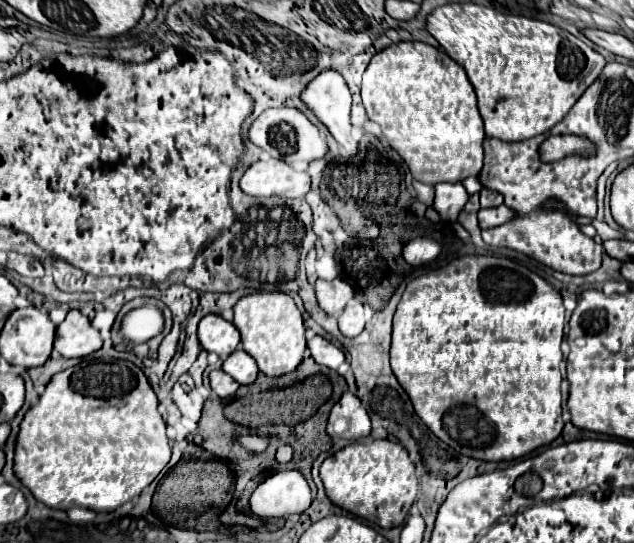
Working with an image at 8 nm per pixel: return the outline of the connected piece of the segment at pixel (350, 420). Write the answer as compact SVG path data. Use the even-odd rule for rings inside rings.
M345 393L331 409L327 421L327 435L331 439L357 441L361 437L367 437L369 433L371 433L371 421L365 407L355 395Z

